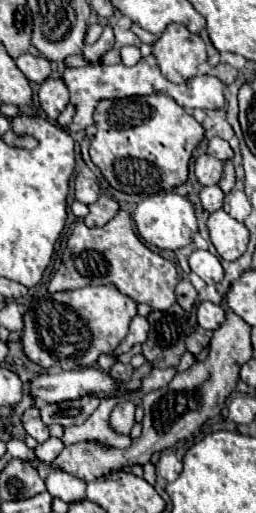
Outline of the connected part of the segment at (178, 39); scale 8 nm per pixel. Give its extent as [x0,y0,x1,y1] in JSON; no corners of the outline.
[152,24,206,84]

